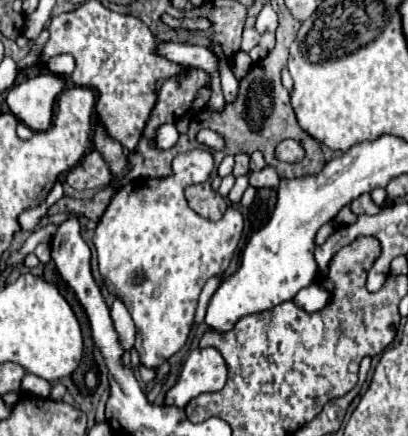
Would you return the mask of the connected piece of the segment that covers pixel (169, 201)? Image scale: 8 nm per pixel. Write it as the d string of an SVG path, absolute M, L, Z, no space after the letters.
M210 129L200 130L197 141L201 144L200 148L175 156L175 160L171 162L171 170L173 170L171 176L155 178L155 180L139 178L119 188L109 208L105 210L103 218L99 220L99 226L93 236L103 282L107 290L117 298L121 298L121 302L131 312L143 342L141 362L143 366L153 370L159 368L165 360L169 360L187 342L187 336L191 332L191 324L195 318L195 310L197 310L197 300L205 282L213 276L221 276L227 270L243 232L243 216L233 206L229 206L223 218L217 222L201 218L197 212L193 212L187 206L185 188L208 180L213 170L211 151L225 148L223 138Z

